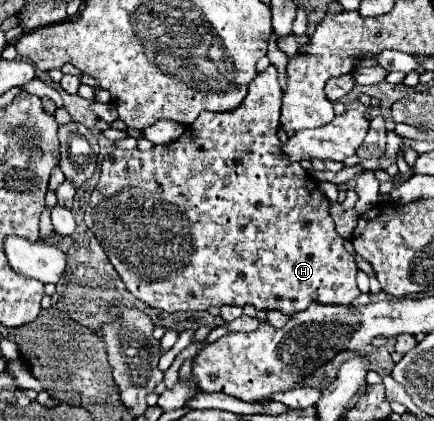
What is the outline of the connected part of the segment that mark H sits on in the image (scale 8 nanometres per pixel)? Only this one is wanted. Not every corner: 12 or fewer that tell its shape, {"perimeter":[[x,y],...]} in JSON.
{"perimeter":[[270,65],[84,211],[150,307],[350,305]]}

